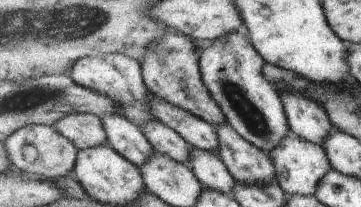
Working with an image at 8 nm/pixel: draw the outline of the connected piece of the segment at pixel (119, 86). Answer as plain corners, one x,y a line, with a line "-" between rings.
113,53
113,55
99,55
99,57
83,57
73,66
72,78
75,83
109,95
113,101
119,103
121,111
117,115
125,117
138,125
143,127
149,121
159,121
153,113
151,113
151,95
154,93
147,87
142,74
142,64
140,61
135,61
129,55
121,55
121,53

